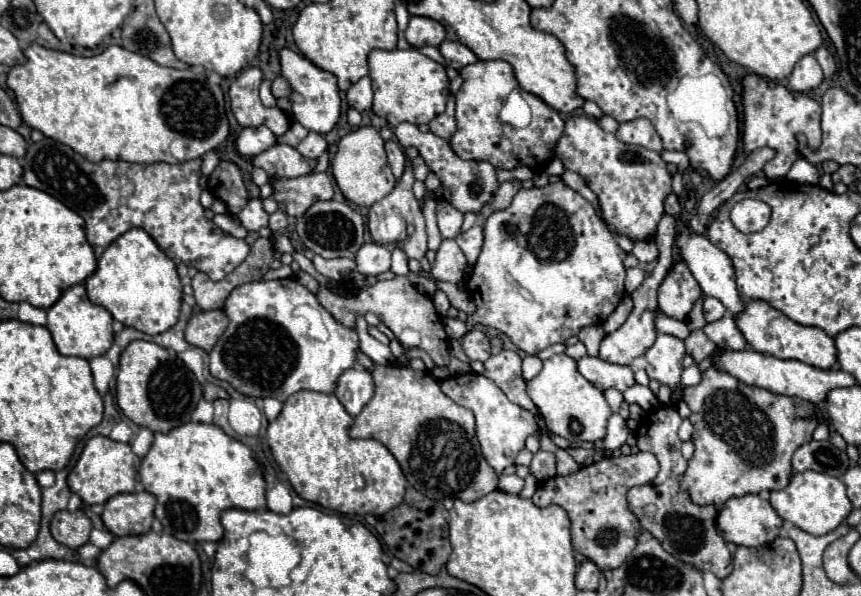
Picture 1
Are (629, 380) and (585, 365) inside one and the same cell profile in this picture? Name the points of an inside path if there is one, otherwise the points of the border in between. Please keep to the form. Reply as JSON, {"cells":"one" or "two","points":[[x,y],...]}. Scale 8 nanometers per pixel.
{"cells":"one","points":[[609,371]]}

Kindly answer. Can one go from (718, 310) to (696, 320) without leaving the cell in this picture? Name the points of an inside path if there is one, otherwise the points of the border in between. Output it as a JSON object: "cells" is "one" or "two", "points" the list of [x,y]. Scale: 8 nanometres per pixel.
{"cells":"two","points":[[706,297],[705,302],[703,303],[703,309],[707,323]]}

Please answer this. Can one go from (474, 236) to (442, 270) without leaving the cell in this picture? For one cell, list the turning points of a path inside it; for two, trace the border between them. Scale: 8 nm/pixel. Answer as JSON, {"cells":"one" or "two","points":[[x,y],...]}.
{"cells":"two","points":[[454,239],[457,242],[457,245],[459,245],[459,247],[461,248],[461,251],[463,251],[463,253],[465,254],[468,265]]}

